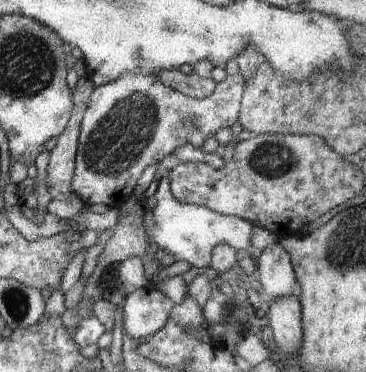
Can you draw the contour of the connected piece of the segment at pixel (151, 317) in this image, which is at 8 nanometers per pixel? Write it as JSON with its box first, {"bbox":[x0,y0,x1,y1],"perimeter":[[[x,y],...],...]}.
{"bbox":[121,284,173,341],"perimeter":[[[152,284],[125,295],[125,303],[121,306],[124,311],[124,332],[140,341],[155,335],[168,322],[173,306],[173,302]]]}

